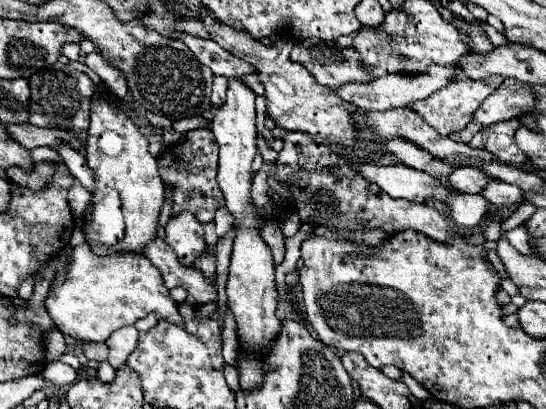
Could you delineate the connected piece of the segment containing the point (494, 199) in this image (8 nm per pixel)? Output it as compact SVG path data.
M493 181L485 191L483 197L493 203L497 209L511 209L525 201L525 191L517 185L509 185L503 181Z

